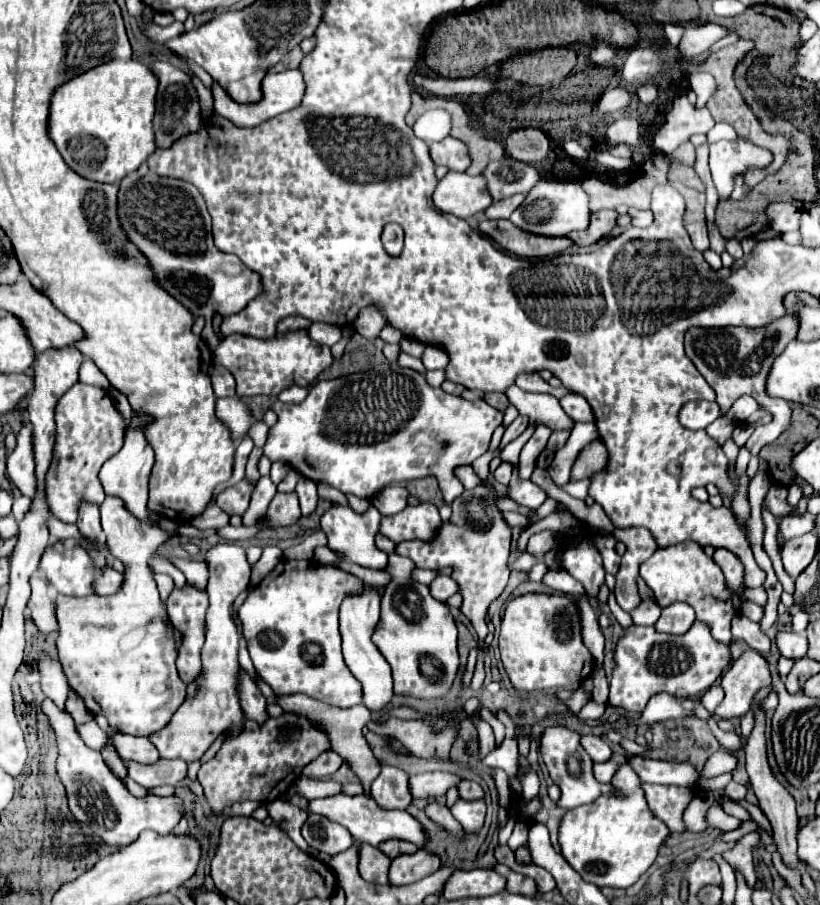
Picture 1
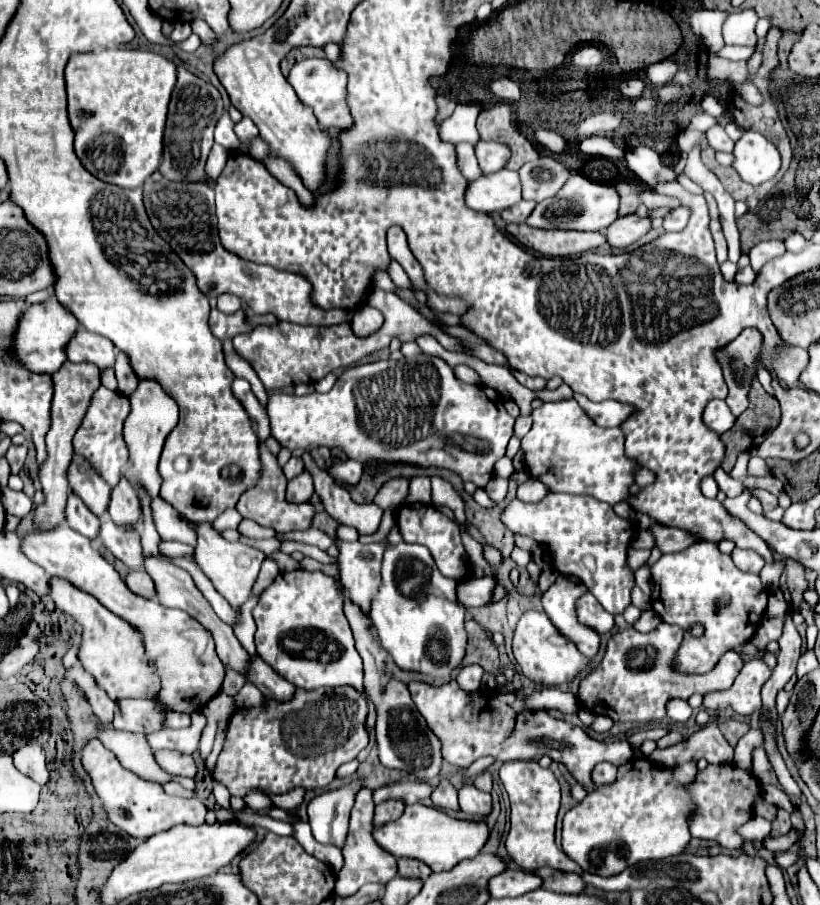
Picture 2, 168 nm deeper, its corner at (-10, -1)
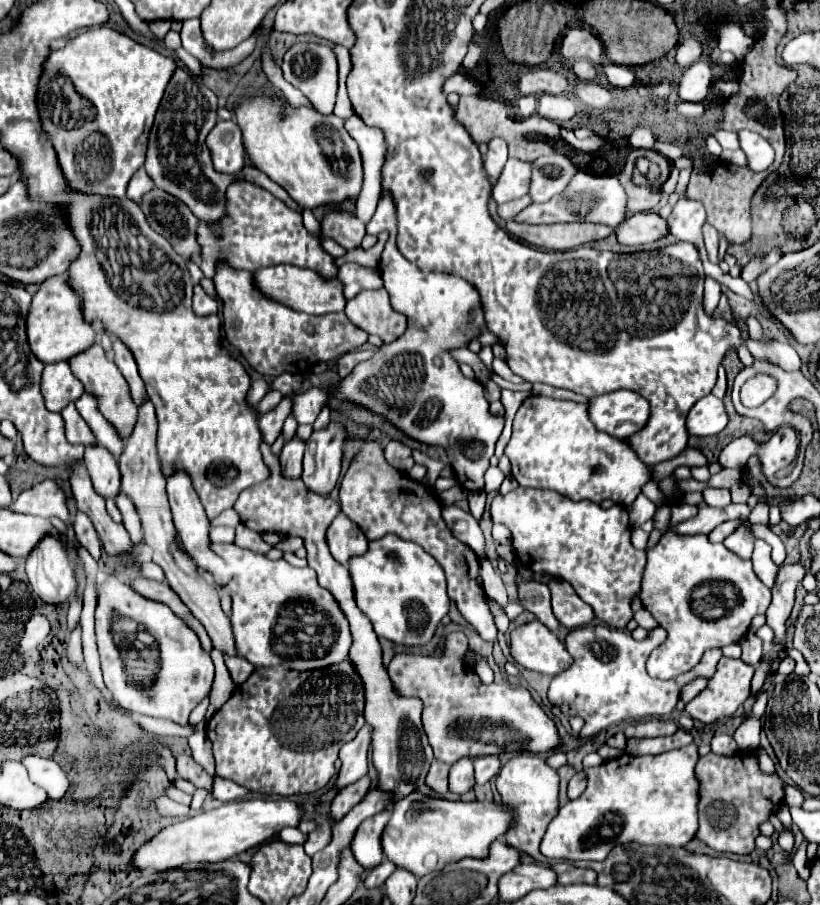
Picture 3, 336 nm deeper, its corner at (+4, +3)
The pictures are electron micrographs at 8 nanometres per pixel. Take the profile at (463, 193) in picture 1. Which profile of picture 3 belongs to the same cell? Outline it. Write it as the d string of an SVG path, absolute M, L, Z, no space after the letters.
M508 159L498 181L492 185L490 199L494 199L498 205L508 203L516 197L526 195L528 185L530 185L530 163L524 163L518 159Z

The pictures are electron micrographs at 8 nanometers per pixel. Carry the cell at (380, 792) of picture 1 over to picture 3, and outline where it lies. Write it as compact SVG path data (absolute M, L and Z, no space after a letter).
M382 811L376 817L368 817L368 821L362 821L360 829L356 829L356 837L352 839L352 851L354 851L356 861L366 871L374 869L384 859L380 835L382 835L382 829L386 827L388 819L390 819L390 813Z

